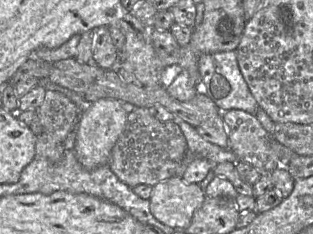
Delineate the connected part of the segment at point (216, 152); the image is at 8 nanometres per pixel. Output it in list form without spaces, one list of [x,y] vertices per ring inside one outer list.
[[[176,120],[187,142],[188,153],[193,156],[209,160],[213,165],[225,161],[237,162],[237,159],[230,149],[223,149],[217,145],[207,142],[196,131],[196,128],[182,120]]]

